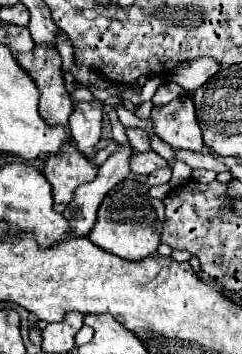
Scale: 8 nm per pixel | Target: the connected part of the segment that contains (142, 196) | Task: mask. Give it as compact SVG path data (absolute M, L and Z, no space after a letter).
M126 177L122 183L118 183L104 197L88 239L92 239L92 243L100 249L128 261L142 261L156 253L164 225L164 203L150 197L148 189L148 185L138 183L134 177Z

